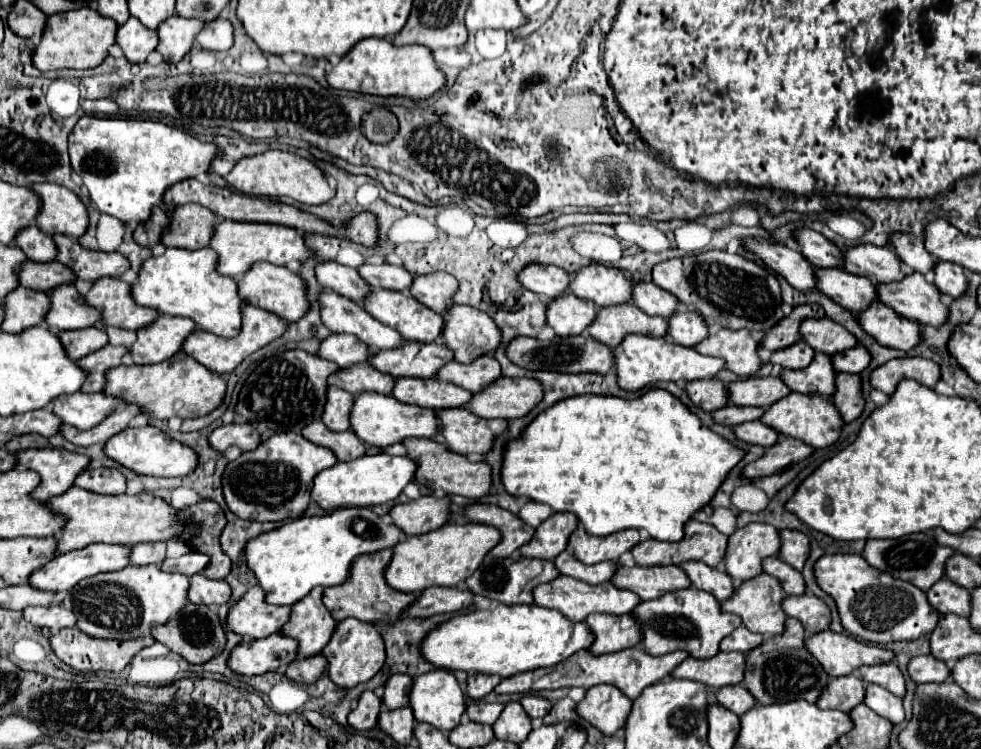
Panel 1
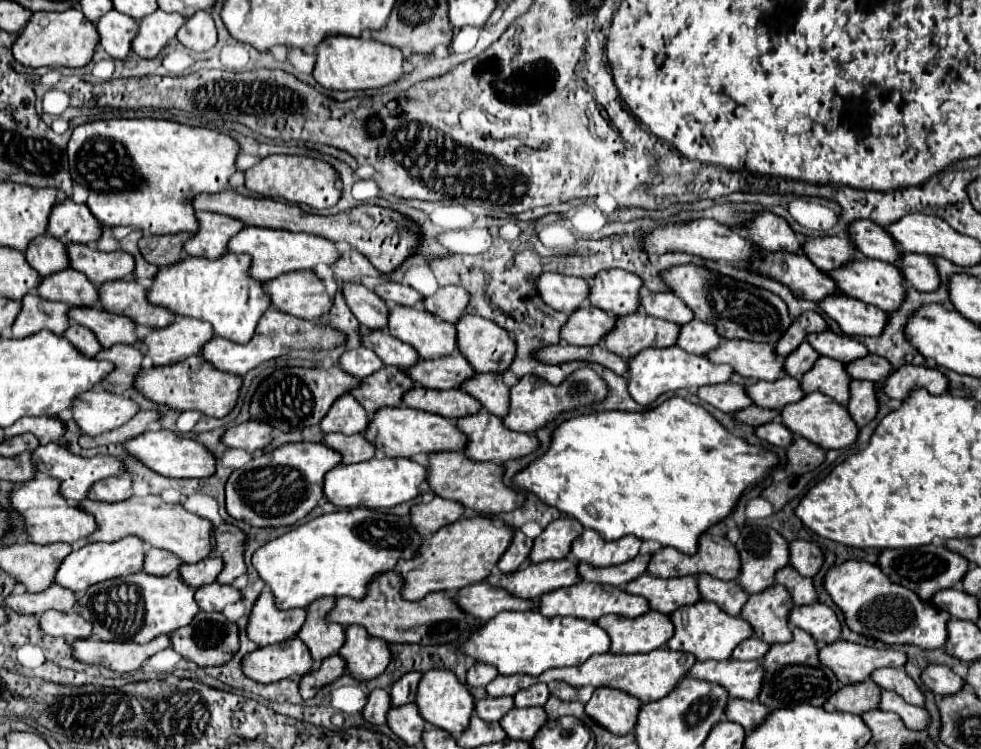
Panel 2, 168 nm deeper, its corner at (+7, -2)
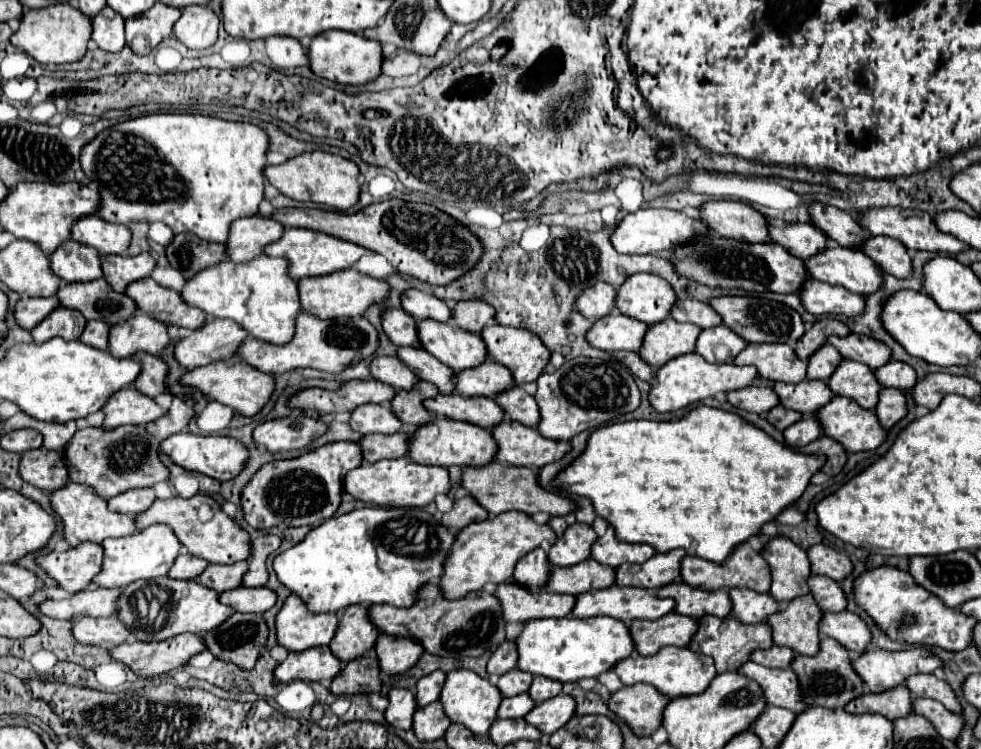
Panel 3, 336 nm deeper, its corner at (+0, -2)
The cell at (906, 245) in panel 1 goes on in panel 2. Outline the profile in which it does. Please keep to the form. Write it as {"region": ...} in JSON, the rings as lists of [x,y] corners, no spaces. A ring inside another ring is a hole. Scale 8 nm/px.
{"region":[[[870,220],[854,222],[850,226],[850,240],[856,244],[856,250],[860,250],[860,254],[864,254],[866,258],[896,264],[904,254],[898,248],[896,240],[888,234],[888,230]]]}

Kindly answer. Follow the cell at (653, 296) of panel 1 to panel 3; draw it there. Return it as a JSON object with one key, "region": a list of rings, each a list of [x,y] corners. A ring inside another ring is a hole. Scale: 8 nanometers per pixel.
{"region":[[[677,300],[671,310],[671,318],[675,318],[677,322],[691,322],[701,328],[713,328],[723,324],[721,316],[709,304],[699,300]]]}

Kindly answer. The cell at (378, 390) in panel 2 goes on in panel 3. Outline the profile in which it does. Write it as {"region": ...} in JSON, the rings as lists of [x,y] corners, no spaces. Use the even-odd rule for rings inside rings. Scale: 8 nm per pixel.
{"region":[[[421,380],[413,390],[397,390],[397,398],[393,398],[391,402],[391,410],[397,414],[397,418],[401,418],[401,422],[411,428],[425,426],[433,420],[433,414],[425,410],[423,400],[435,398],[437,394],[439,390],[433,384]]]}

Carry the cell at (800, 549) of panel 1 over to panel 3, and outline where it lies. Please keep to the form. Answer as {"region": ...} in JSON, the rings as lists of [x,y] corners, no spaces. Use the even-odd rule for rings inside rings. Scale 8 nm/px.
{"region":[[[823,544],[811,546],[807,550],[807,556],[811,560],[811,572],[813,574],[829,576],[829,578],[841,582],[853,572],[853,562],[845,554],[835,552],[829,546],[823,546]]]}

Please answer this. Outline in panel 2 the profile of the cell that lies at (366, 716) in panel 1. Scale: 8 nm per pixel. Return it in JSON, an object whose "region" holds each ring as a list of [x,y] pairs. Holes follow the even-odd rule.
{"region":[[[372,690],[370,696],[368,696],[368,702],[362,710],[362,718],[364,722],[370,722],[370,724],[384,724],[386,722],[386,710],[390,710],[390,694],[386,690]]]}

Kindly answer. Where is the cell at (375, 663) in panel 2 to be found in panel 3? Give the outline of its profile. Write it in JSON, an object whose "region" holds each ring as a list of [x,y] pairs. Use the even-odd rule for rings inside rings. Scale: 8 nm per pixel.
{"region":[[[381,634],[377,640],[375,652],[379,656],[379,666],[387,674],[403,674],[411,666],[417,664],[421,654],[425,652],[417,640]]]}

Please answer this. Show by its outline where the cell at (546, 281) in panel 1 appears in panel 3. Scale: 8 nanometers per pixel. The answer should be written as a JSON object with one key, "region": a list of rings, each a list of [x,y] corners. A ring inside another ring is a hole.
{"region":[[[597,282],[595,286],[577,296],[577,310],[589,320],[599,320],[615,310],[615,298],[617,290],[613,286]]]}

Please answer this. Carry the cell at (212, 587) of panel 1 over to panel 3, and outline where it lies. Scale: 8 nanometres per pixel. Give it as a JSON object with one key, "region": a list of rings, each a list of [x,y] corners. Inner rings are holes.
{"region":[[[263,586],[263,588],[237,588],[221,594],[221,602],[231,606],[235,612],[253,612],[253,614],[263,614],[271,610],[277,602],[277,594]]]}

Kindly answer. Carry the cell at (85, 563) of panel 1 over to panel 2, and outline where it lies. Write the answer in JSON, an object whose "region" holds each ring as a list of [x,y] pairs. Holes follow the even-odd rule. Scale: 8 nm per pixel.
{"region":[[[122,538],[114,544],[106,544],[106,542],[94,542],[92,544],[90,542],[90,544],[82,546],[80,550],[70,552],[62,560],[62,564],[54,576],[54,584],[68,588],[68,590],[74,590],[74,592],[84,592],[88,586],[98,584],[102,580],[120,578],[126,574],[140,572],[142,570],[142,558],[144,558],[144,544],[138,538]]]}

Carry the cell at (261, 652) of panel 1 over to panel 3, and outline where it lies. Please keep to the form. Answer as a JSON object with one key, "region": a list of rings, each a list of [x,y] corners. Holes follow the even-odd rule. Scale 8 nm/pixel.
{"region":[[[317,646],[313,650],[289,652],[285,662],[275,670],[279,682],[309,680],[309,682],[329,682],[343,670],[341,660],[329,650],[329,646]]]}

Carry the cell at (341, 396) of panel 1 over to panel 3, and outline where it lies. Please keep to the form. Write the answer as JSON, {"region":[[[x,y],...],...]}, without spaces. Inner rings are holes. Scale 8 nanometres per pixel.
{"region":[[[365,404],[351,412],[349,424],[353,430],[365,434],[395,434],[401,430],[403,422],[391,412],[389,406]]]}

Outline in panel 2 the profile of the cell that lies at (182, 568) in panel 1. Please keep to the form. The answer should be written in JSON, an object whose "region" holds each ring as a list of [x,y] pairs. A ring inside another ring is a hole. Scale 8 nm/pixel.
{"region":[[[208,556],[196,564],[180,564],[178,574],[186,584],[198,588],[202,584],[212,584],[220,574],[220,570],[222,570],[222,560],[218,556],[216,558]]]}

